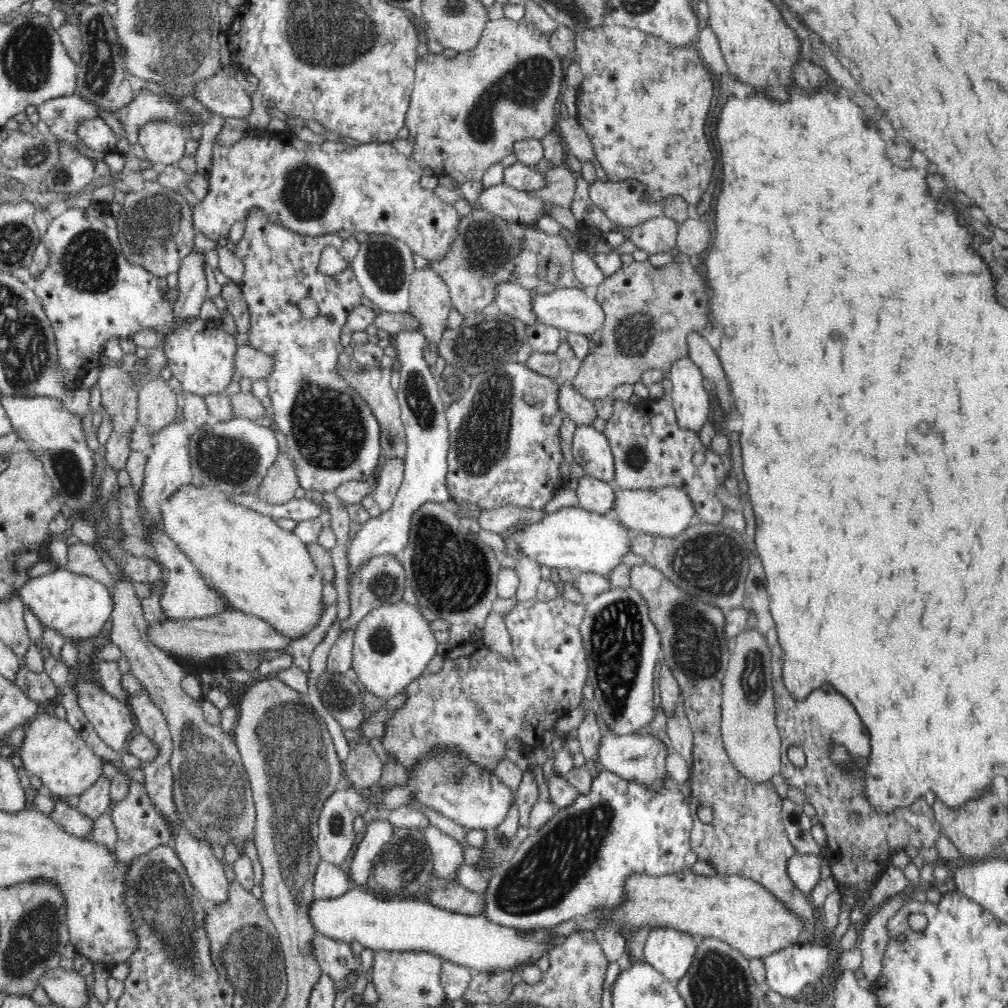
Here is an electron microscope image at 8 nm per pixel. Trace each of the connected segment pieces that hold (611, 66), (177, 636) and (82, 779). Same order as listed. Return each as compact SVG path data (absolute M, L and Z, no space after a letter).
M611 23L582 28L575 33L571 60L580 65L583 74L577 90L576 120L594 145L596 161L606 176L614 182L636 179L644 183L642 197L646 201L662 201L676 194L682 196L688 205L697 206L712 180L714 158L704 128L714 88L695 44L693 41L690 46L675 48L653 34Z
M230 610L220 613L215 616L200 618L200 619L182 619L182 620L166 620L161 621L158 625L149 626L149 640L155 645L164 650L170 656L178 658L186 658L190 661L189 668L196 668L198 664L210 658L225 657L232 652L250 652L250 651L266 651L284 649L290 642L290 639L285 638L275 632L274 627L262 621L256 616L245 614L244 612Z
M40 714L25 726L23 744L19 750L24 772L37 776L54 798L81 795L102 775L102 758L92 752L78 731L66 720L50 714Z

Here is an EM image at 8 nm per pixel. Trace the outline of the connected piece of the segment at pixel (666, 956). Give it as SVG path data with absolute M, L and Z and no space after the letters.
M654 927L644 945L644 962L675 984L692 966L699 939L678 929Z

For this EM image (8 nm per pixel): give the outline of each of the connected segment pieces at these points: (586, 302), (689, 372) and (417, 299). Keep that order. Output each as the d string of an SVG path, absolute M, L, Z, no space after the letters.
M564 287L549 294L535 294L531 303L540 323L559 328L563 333L594 334L605 321L603 308L596 299L589 298L584 289Z
M686 358L680 362L674 362L670 366L670 381L672 381L673 407L680 428L697 432L702 430L704 422L711 420L713 397L708 394L705 382L707 381L701 374L697 364Z
M426 266L415 269L409 286L409 312L420 321L428 342L439 344L448 314L452 310L450 289L436 271Z

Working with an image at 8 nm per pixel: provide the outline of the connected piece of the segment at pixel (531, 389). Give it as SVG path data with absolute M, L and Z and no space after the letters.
M518 362L472 376L469 389L445 409L449 426L446 487L452 499L476 503L486 510L508 506L538 510L552 500L556 490L565 484L560 472L563 456L559 432L564 418L558 407L560 383L561 379L541 376Z

